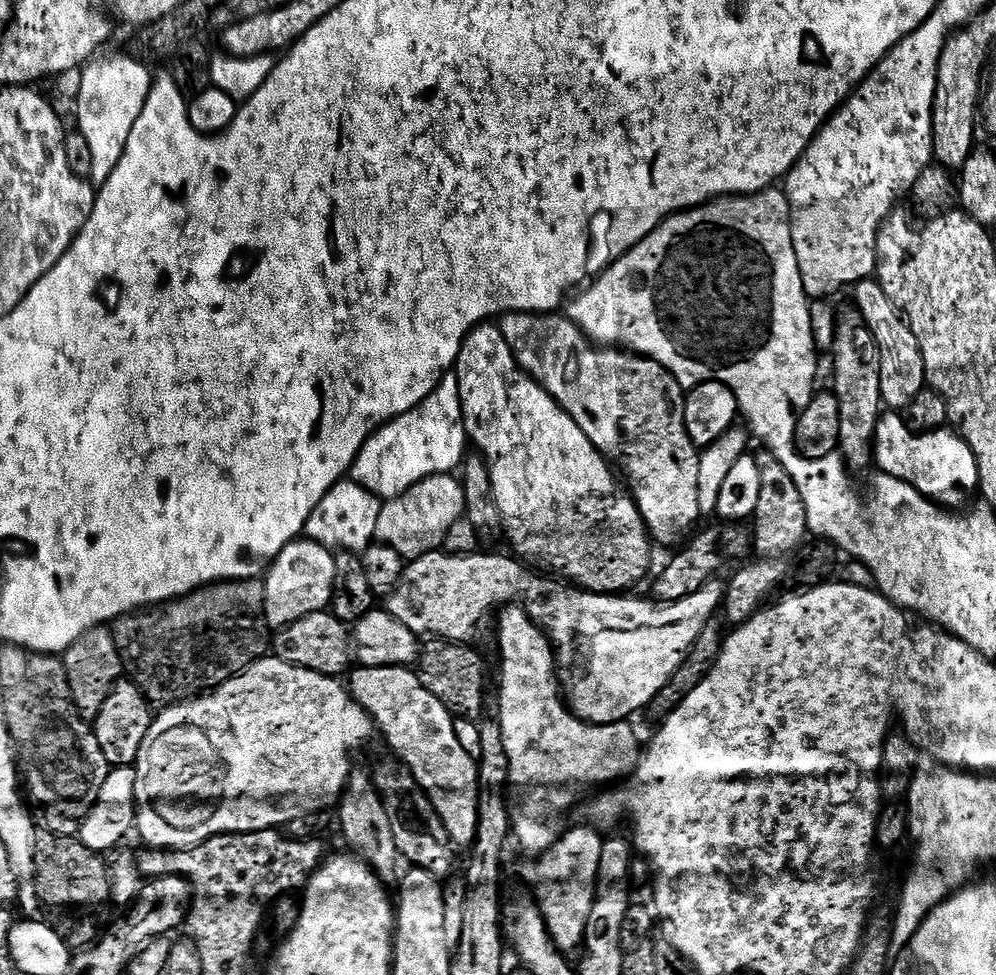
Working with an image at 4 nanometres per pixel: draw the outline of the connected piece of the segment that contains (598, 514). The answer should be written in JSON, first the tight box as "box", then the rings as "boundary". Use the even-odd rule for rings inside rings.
{"box":[454,322,653,594],"boundary":[[[485,322],[473,328],[464,340],[462,350],[458,354],[454,365],[455,375],[461,377],[460,381],[460,401],[464,403],[464,431],[467,439],[477,444],[479,455],[484,457],[484,463],[488,467],[488,473],[492,479],[492,493],[496,499],[496,505],[500,511],[503,531],[506,533],[506,540],[516,547],[515,555],[525,561],[533,560],[536,564],[541,564],[544,568],[549,568],[552,572],[561,572],[565,576],[565,581],[579,586],[581,589],[601,594],[624,594],[632,588],[648,572],[648,567],[652,564],[653,541],[648,535],[648,527],[644,525],[644,515],[640,512],[639,506],[627,491],[620,489],[620,484],[616,481],[616,476],[611,472],[609,461],[595,448],[582,434],[578,422],[566,414],[564,407],[548,393],[539,382],[528,375],[516,361],[515,354],[510,350],[506,338],[502,334],[499,323]]]}

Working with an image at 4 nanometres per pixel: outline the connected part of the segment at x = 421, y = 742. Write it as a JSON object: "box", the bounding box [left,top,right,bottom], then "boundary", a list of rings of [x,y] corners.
{"box":[350,666,480,849],"boundary":[[[408,666],[391,668],[353,667],[350,672],[352,697],[365,708],[379,733],[388,739],[400,763],[414,774],[416,783],[431,800],[457,849],[471,849],[476,843],[480,802],[480,769],[477,757],[466,754],[458,742],[456,720],[448,707],[432,693]]]}

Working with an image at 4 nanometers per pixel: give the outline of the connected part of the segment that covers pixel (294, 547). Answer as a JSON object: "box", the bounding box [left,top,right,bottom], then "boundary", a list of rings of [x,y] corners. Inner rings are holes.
{"box":[263,538,335,630],"boundary":[[[297,538],[286,545],[263,577],[264,618],[269,629],[283,630],[310,614],[325,611],[332,602],[335,565],[335,555],[313,540]]]}

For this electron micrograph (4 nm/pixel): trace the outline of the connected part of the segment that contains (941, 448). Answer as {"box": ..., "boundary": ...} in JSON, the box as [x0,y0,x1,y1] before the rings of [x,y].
{"box":[874,414,980,510],"boundary":[[[892,414],[888,420],[888,428],[884,427],[877,427],[874,437],[874,464],[879,471],[914,486],[914,490],[918,490],[929,500],[948,510],[959,509],[959,504],[967,505],[973,499],[972,491],[975,493],[980,486],[980,470],[976,455],[970,450],[970,446],[959,431],[945,426],[934,428],[930,432],[913,432],[905,426],[904,417],[900,414]]]}

